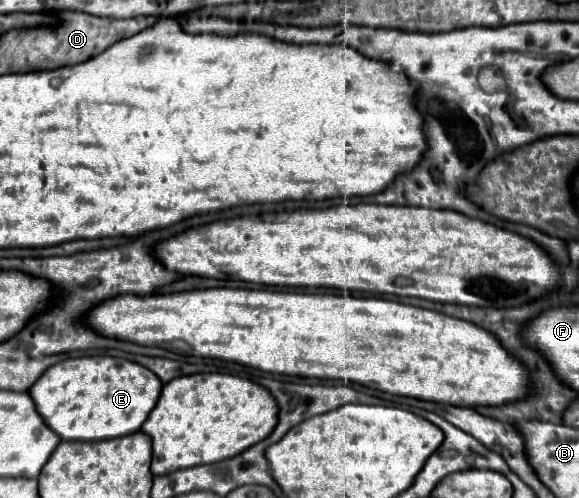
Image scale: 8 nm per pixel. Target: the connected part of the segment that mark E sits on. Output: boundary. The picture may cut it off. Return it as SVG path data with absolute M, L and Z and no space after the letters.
M83 356L67 358L45 370L29 394L45 424L61 440L109 440L141 428L161 386L161 380L141 364L111 356Z

